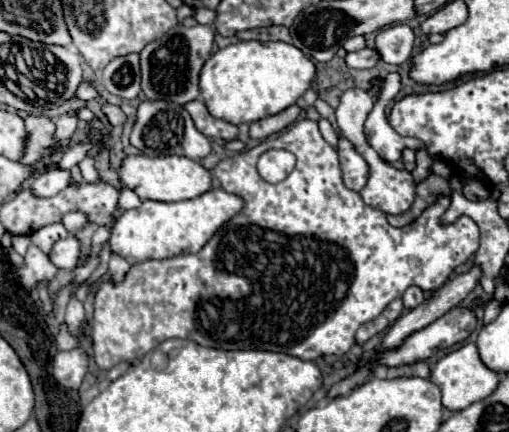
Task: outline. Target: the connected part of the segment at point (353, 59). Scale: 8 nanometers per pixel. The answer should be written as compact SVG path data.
M363 48L359 52L349 52L345 56L345 64L349 68L373 68L377 60L379 60L377 50L369 50L369 48Z

